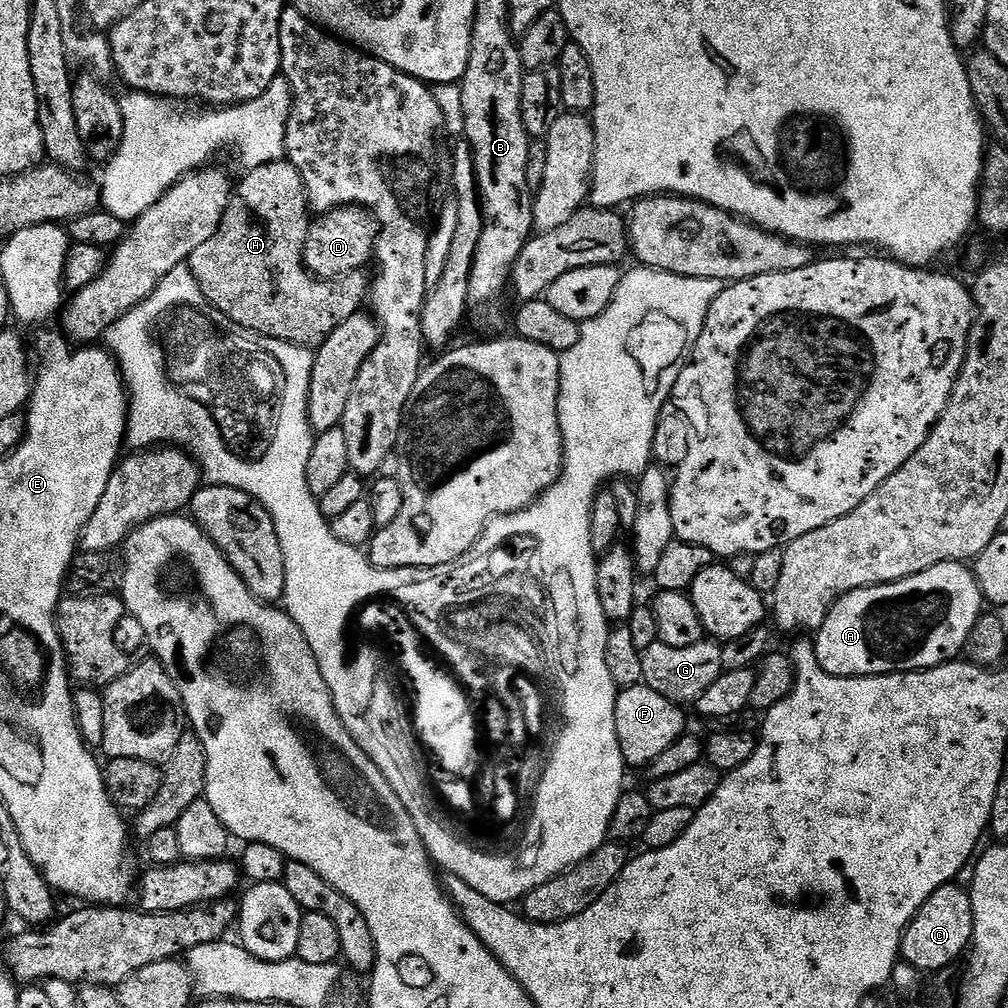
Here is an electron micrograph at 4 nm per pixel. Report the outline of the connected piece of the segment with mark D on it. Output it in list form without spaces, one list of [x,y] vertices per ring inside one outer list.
[[[345,206],[343,208],[333,208],[332,211],[323,213],[317,222],[309,223],[306,242],[304,243],[304,265],[308,267],[313,276],[322,280],[339,280],[349,276],[352,272],[361,271],[367,260],[371,261],[376,248],[376,238],[378,234],[377,224],[370,224],[372,213],[367,208],[359,206]]]

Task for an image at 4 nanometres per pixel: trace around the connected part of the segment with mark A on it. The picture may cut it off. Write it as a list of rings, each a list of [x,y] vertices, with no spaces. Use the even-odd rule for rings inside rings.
[[[942,562],[938,566],[930,566],[930,570],[922,570],[922,574],[914,574],[910,578],[902,578],[898,582],[875,584],[869,588],[859,588],[848,592],[829,610],[827,618],[824,619],[822,626],[815,633],[816,657],[820,668],[829,672],[831,676],[887,676],[889,672],[923,672],[926,668],[937,668],[940,664],[955,661],[963,653],[966,642],[970,638],[970,630],[974,630],[974,626],[985,608],[986,601],[980,592],[975,571],[964,562],[959,564]]]

